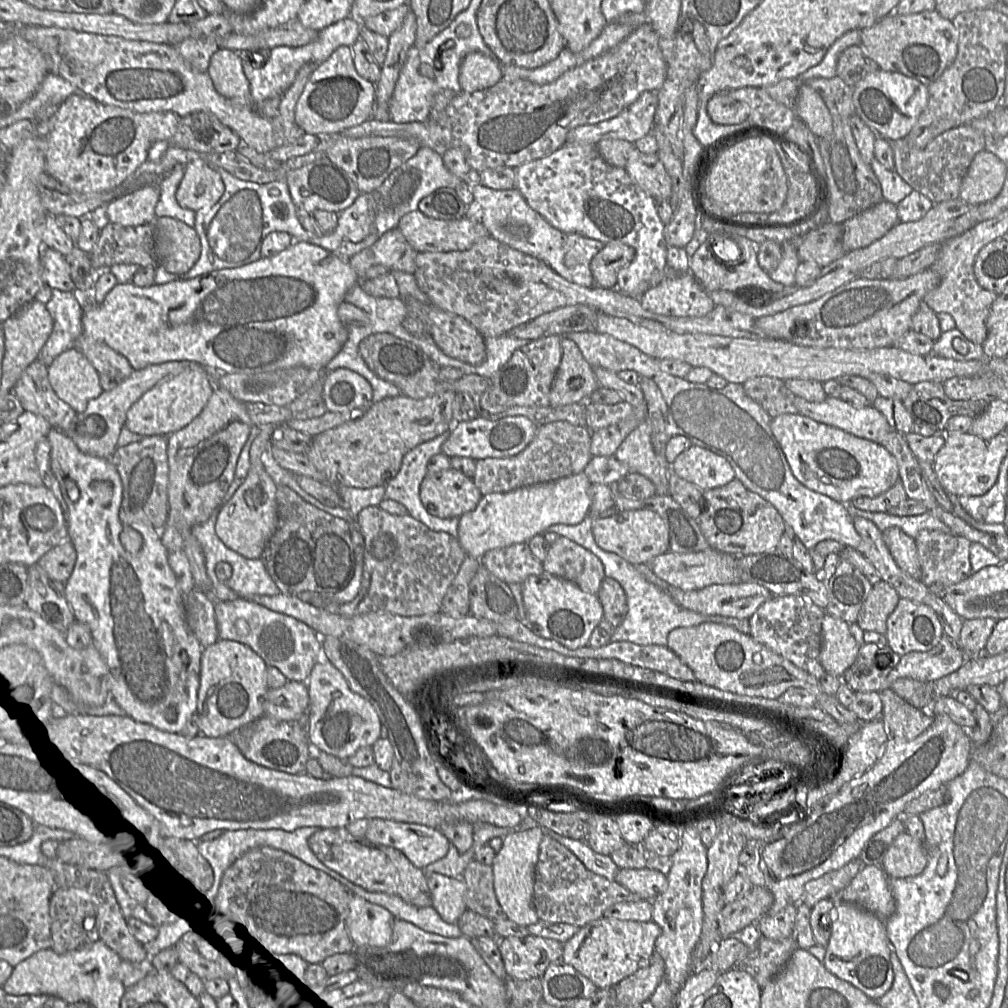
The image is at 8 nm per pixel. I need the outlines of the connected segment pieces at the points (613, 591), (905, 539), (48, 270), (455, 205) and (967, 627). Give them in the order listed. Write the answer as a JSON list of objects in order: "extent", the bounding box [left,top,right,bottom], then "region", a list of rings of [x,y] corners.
[{"extent":[597,577,628,629],"region":[[[605,577],[597,596],[603,607],[603,619],[615,629],[623,622],[628,612],[624,589],[615,579]]]},{"extent":[882,527,921,579],"region":[[[898,527],[882,531],[882,538],[898,567],[913,578],[920,579],[921,567],[914,538]]]},{"extent":[41,248,76,292],"region":[[[44,248],[41,256],[42,279],[51,289],[74,292],[76,286],[70,276],[65,257],[58,251]]]},{"extent":[417,188,467,220],"region":[[[440,188],[424,197],[417,210],[433,219],[458,220],[464,217],[467,207],[455,189]]]},{"extent":[958,617,996,657],"region":[[[990,617],[964,620],[960,631],[958,646],[967,657],[977,657],[983,653],[983,648],[996,624]]]}]

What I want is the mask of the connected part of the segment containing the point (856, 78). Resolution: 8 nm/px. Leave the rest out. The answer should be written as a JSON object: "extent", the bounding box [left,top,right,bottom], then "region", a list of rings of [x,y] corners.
{"extent":[836,45,879,88],"region":[[[861,45],[846,48],[839,56],[836,76],[854,88],[867,74],[879,70],[878,64],[872,60]]]}

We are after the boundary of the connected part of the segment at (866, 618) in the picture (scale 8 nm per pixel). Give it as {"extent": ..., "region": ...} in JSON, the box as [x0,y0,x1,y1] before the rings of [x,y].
{"extent":[856,579,898,634],"region":[[[881,579],[873,585],[859,611],[856,623],[863,631],[885,634],[887,617],[895,609],[898,601],[897,591]]]}

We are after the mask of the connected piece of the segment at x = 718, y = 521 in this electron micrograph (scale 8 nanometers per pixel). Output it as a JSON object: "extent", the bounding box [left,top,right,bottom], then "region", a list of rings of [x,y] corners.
{"extent":[698,477,786,556],"region":[[[735,477],[723,486],[704,491],[703,495],[704,509],[698,521],[711,548],[733,556],[776,550],[786,531],[782,516],[772,504],[748,490],[739,479]]]}

